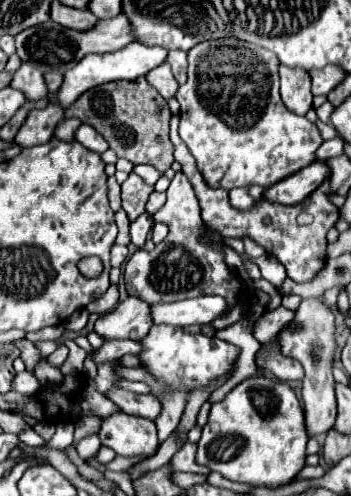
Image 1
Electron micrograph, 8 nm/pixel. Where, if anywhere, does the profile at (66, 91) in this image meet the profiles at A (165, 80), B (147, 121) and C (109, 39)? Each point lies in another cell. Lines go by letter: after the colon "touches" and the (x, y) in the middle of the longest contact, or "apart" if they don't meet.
A: touches (154, 67)
B: touches (99, 85)
C: touches (97, 53)

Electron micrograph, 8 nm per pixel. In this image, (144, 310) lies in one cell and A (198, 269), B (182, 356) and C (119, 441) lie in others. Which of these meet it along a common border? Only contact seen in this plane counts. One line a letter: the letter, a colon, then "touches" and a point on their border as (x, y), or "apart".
A: touches (140, 299)
B: touches (148, 332)
C: apart

